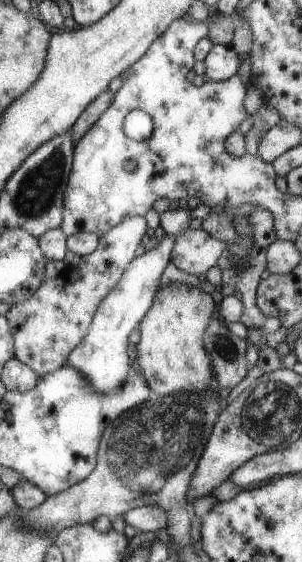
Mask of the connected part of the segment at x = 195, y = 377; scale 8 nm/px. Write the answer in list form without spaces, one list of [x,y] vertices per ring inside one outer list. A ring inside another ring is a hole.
[[[168,282],[158,288],[154,295],[153,303],[146,310],[144,318],[138,324],[139,339],[135,344],[136,361],[138,362],[141,374],[145,377],[149,387],[154,394],[168,395],[181,391],[204,391],[210,381],[210,361],[202,347],[203,333],[210,323],[214,303],[210,299],[208,288],[195,288],[179,282]]]

